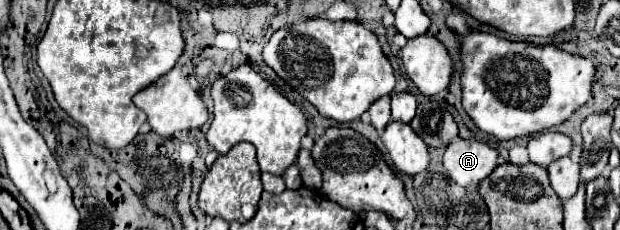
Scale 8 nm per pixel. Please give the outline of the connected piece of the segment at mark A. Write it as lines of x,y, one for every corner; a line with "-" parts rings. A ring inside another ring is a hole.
453,139
443,155
449,177
461,185
477,185
497,167
497,151
477,139

